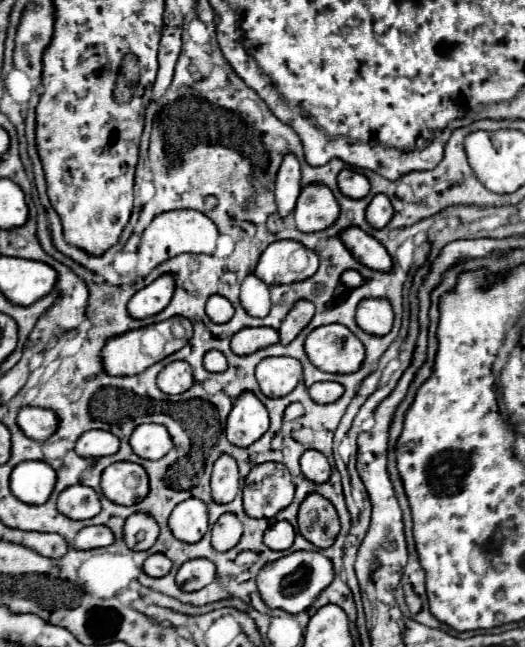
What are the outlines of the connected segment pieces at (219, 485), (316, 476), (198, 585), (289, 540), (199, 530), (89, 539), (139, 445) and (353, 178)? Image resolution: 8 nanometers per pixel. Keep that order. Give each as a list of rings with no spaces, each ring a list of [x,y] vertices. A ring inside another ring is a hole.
[[[220,455],[214,461],[214,469],[212,469],[212,499],[216,503],[230,503],[234,501],[236,493],[238,493],[238,467],[234,457],[230,455]]]
[[[308,449],[300,457],[300,467],[302,467],[302,473],[314,483],[326,483],[330,479],[330,465],[326,457],[316,449]]]
[[[190,559],[186,561],[176,575],[176,583],[182,591],[198,591],[212,583],[216,577],[216,567],[208,559]]]
[[[286,521],[272,523],[264,533],[264,545],[274,551],[284,551],[294,543],[294,527]]]
[[[186,499],[174,507],[168,519],[170,531],[184,543],[196,543],[208,531],[208,509],[200,499]]]
[[[100,525],[100,527],[80,529],[76,539],[72,541],[72,547],[82,549],[82,551],[90,551],[90,549],[98,549],[98,547],[108,547],[110,543],[114,543],[112,531],[104,525]]]
[[[144,423],[132,431],[130,447],[142,459],[160,459],[172,449],[172,437],[164,425]]]
[[[342,169],[338,175],[338,187],[346,197],[362,199],[370,191],[370,181],[366,179],[364,173],[358,173],[352,169]]]

